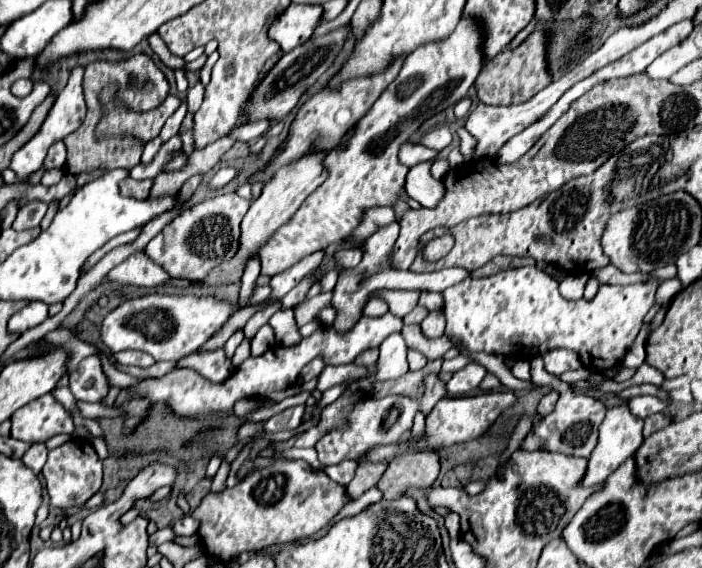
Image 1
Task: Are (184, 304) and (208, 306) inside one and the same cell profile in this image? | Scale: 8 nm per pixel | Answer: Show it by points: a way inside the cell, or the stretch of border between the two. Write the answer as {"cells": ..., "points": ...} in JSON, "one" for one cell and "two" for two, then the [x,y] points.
{"cells":"one","points":[[194,309]]}

